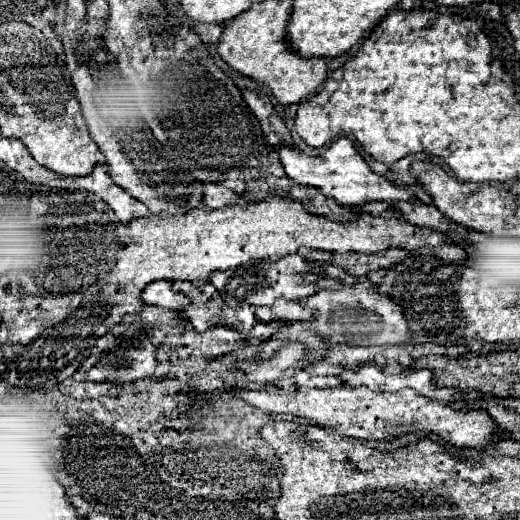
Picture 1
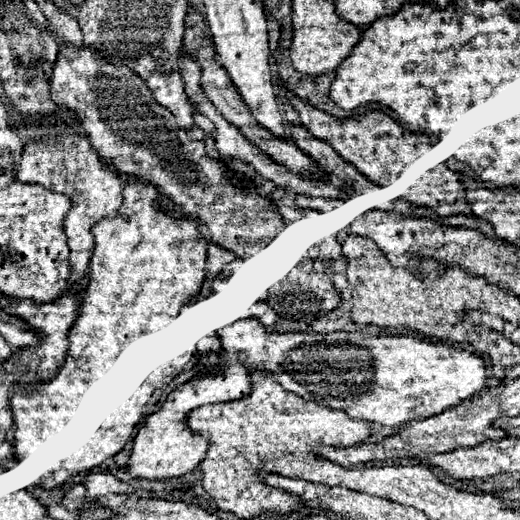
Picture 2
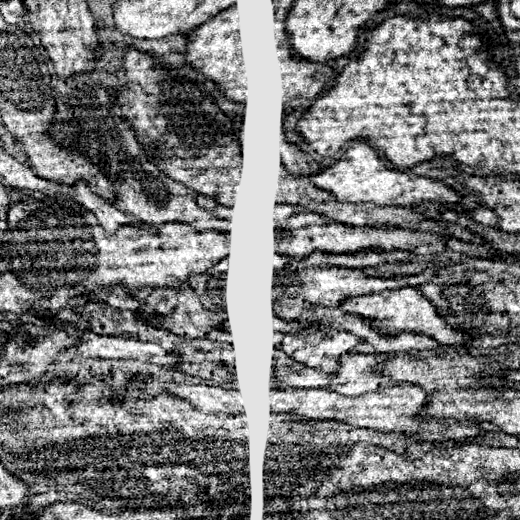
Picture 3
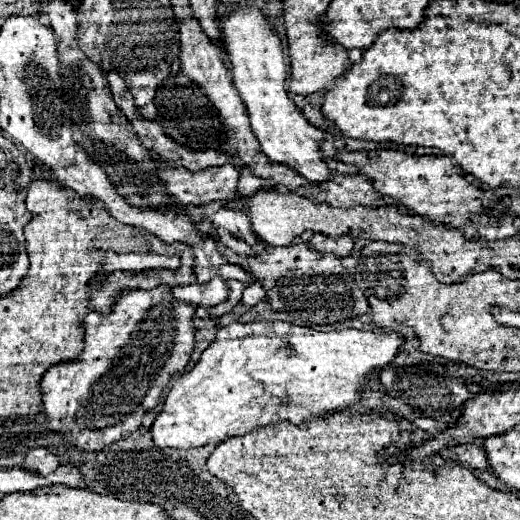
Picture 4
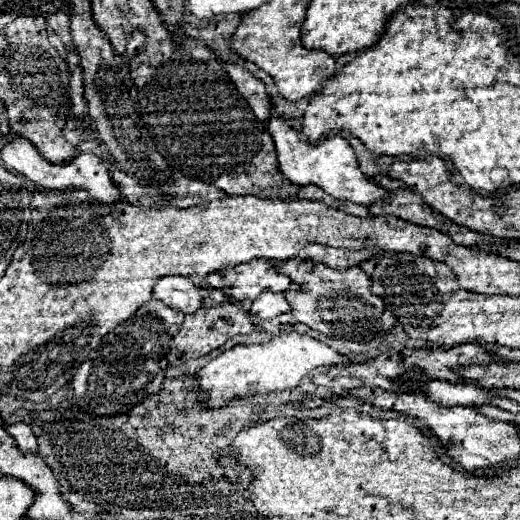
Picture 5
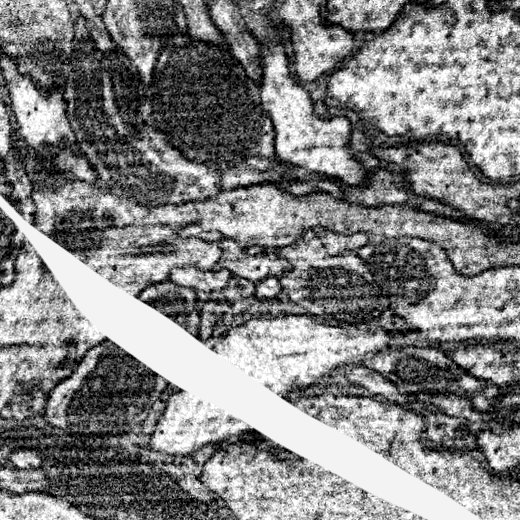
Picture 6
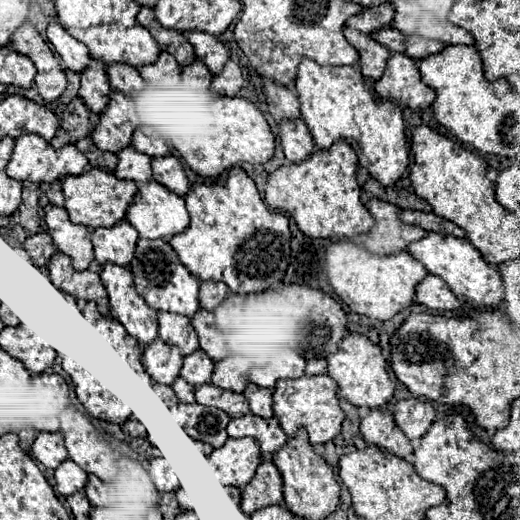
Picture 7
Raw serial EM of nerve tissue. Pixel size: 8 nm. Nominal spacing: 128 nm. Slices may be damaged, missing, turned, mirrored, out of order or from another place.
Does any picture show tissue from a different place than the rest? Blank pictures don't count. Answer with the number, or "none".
7

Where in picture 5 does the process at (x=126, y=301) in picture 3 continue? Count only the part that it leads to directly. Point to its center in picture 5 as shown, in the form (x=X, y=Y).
(x=177, y=292)

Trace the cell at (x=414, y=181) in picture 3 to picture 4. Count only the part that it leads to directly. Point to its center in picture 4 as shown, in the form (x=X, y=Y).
(x=257, y=63)

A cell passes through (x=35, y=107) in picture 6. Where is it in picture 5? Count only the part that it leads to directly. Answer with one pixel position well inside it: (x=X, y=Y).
(x=88, y=172)

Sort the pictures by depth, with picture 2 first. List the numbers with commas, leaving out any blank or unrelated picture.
2, 4, 6, 5, 1, 3

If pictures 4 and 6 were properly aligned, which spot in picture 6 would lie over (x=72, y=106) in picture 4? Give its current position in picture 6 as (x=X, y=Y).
(x=82, y=92)

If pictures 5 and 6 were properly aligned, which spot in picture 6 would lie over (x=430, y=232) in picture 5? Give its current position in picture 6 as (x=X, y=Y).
(x=437, y=222)

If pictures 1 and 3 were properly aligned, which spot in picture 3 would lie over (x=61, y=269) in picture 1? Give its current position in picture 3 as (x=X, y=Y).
(x=42, y=270)

